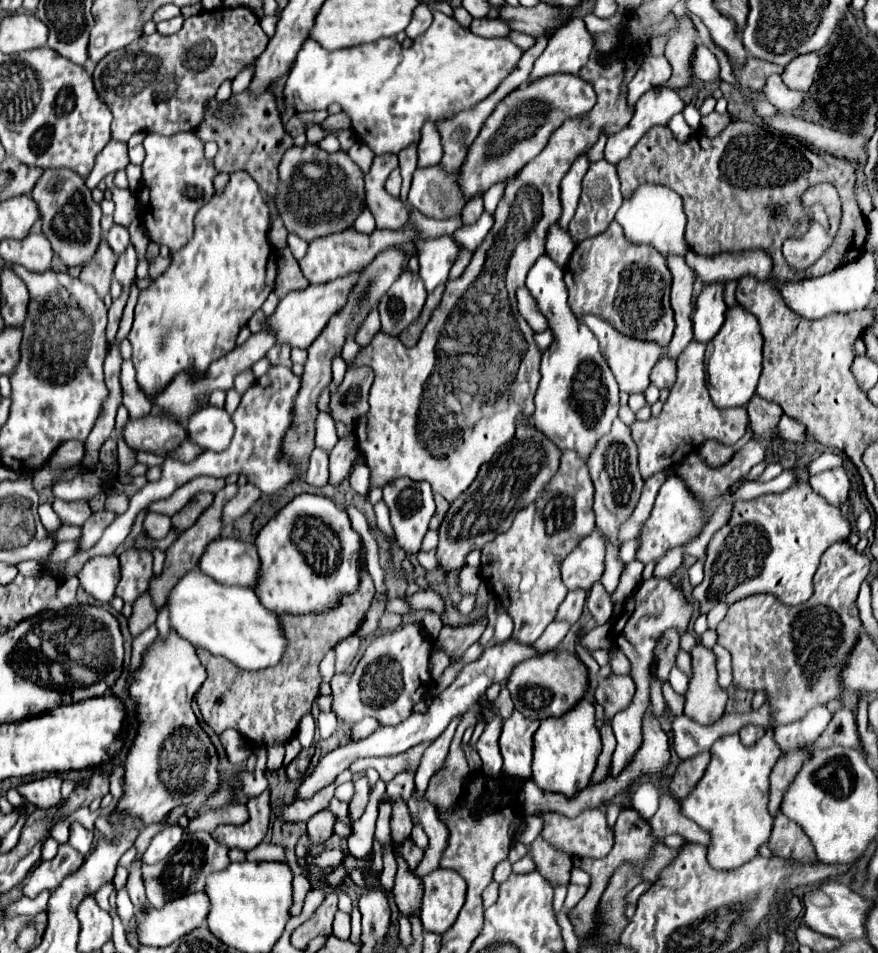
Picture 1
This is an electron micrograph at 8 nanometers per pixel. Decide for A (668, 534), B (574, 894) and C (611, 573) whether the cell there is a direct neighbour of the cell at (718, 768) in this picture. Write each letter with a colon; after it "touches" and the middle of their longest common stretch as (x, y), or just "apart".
A: apart
B: apart
C: apart

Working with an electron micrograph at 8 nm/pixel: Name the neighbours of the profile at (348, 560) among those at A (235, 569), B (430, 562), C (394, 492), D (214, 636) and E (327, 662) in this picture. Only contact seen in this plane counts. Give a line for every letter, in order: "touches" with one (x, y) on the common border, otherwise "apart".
A: touches (259, 563)
B: apart
C: apart
D: touches (263, 604)
E: apart

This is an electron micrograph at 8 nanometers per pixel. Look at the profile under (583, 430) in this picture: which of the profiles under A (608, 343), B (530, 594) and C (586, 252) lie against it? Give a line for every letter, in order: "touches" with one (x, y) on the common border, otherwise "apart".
A: touches (601, 352)
B: touches (576, 452)
C: touches (568, 295)

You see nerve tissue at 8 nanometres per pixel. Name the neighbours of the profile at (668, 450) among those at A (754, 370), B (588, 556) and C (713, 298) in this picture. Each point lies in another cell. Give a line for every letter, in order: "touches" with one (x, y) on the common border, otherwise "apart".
A: touches (723, 408)
B: apart
C: touches (699, 341)

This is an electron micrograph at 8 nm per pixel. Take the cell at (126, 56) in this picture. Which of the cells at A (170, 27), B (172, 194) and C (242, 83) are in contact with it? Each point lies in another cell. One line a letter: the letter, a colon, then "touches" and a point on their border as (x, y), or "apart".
A: touches (172, 33)
B: touches (169, 135)
C: touches (243, 69)

